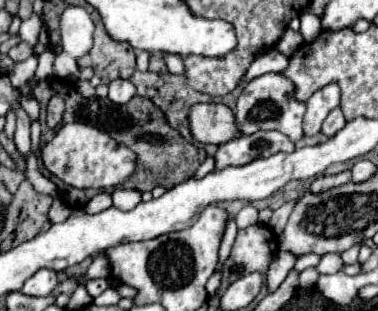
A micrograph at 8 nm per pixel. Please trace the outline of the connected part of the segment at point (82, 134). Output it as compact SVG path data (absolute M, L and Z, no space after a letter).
M83 122L61 126L55 138L41 150L41 158L53 176L75 188L113 188L123 184L135 170L135 154L127 146L115 142L99 128Z

